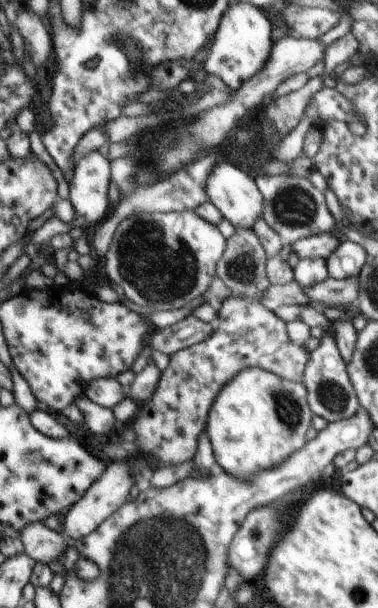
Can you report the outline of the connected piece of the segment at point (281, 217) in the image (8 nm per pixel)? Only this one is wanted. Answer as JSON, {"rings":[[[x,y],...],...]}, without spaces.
{"rings":[[[276,175],[256,177],[259,189],[263,192],[266,202],[264,203],[264,221],[281,237],[286,247],[303,238],[317,234],[329,234],[345,241],[344,235],[339,231],[339,225],[327,205],[325,193],[319,191],[309,178],[297,175]]]}

